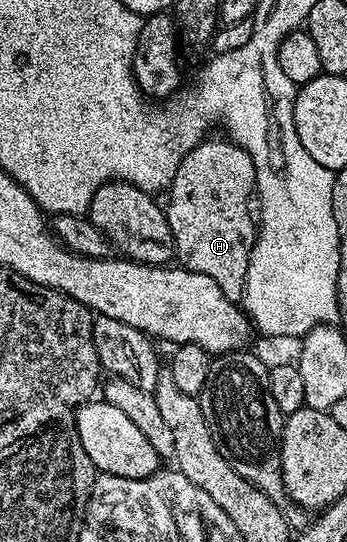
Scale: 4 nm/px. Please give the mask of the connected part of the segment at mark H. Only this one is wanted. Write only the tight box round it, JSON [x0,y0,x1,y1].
[164,138,257,302]

